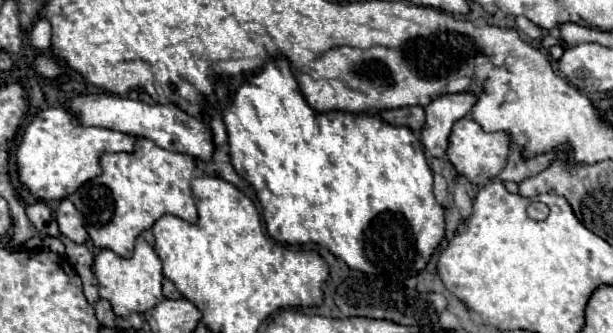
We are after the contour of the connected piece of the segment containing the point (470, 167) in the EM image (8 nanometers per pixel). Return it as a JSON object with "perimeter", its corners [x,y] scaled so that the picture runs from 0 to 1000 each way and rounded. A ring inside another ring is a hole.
{"perimeter":[[[760,348],[741,372],[737,408],[734,408],[734,444],[728,468],[741,492],[747,523],[760,529],[777,559],[786,559],[819,517],[819,505],[829,486],[829,462],[832,462],[829,396],[790,396],[777,360]]]}

